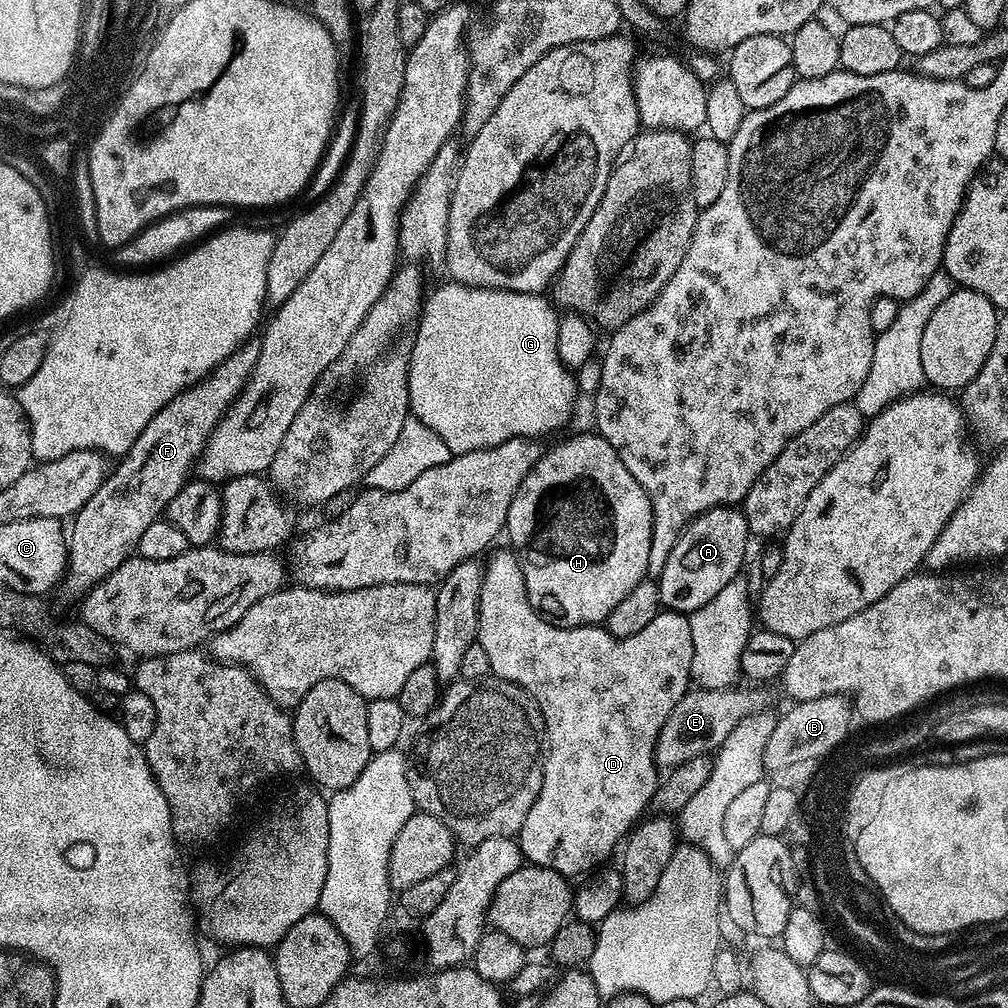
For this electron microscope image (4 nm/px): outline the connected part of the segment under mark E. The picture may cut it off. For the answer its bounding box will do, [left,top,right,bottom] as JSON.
[656,688,753,770]

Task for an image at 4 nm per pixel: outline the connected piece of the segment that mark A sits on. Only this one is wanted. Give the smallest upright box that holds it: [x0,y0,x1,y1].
[658,506,750,614]

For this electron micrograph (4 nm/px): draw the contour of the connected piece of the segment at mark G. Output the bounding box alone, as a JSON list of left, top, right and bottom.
[408,283,578,454]

